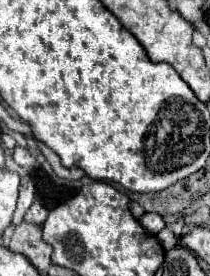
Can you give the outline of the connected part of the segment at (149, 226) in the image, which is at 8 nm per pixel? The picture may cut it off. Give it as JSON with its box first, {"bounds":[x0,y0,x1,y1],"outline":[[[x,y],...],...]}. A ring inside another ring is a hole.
{"bounds":[141,214,165,234],"outline":[[[143,214],[141,218],[143,218],[141,226],[143,226],[147,232],[151,232],[151,234],[157,234],[159,230],[165,228],[165,220],[163,220],[159,214]],[[161,220],[163,220],[163,222],[161,222]]]}

